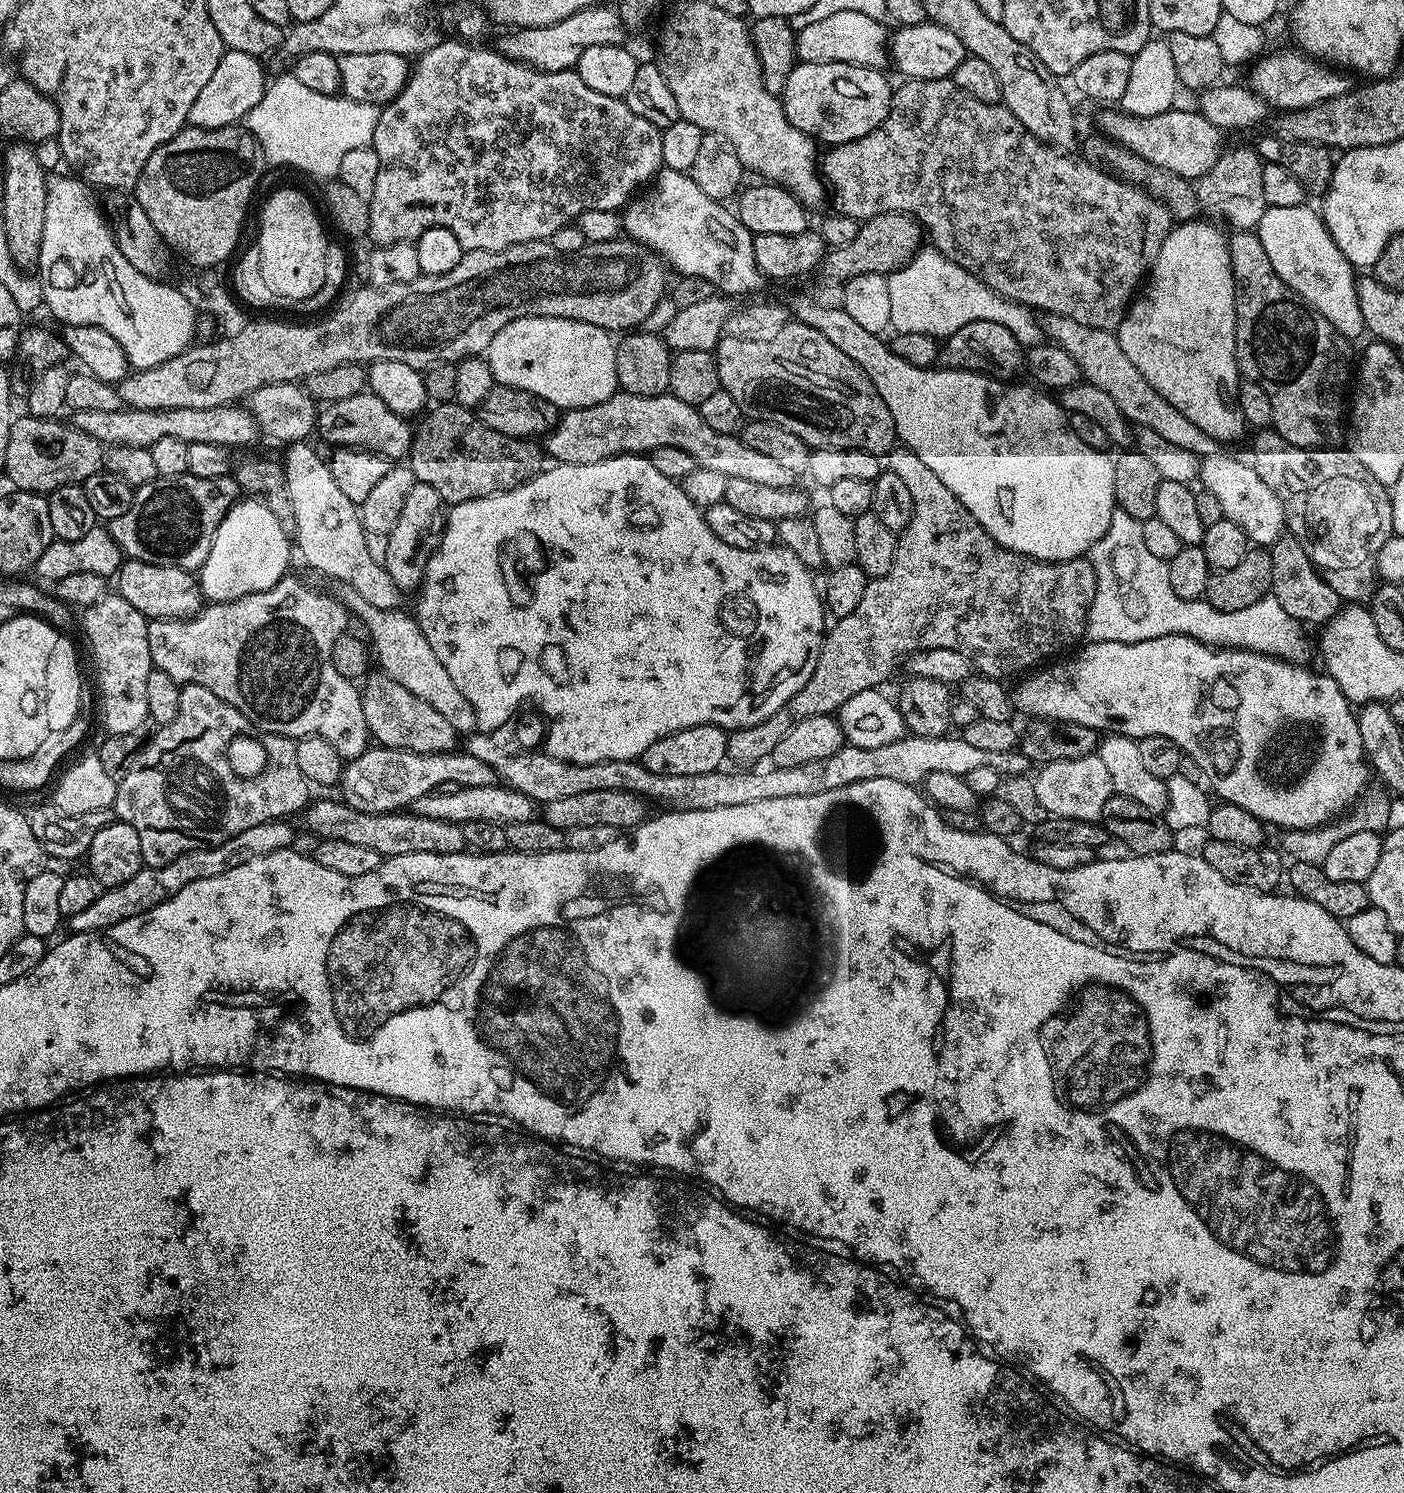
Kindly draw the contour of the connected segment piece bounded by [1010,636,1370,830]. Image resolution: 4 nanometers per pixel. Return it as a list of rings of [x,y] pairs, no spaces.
[[[1163,636],[1162,638],[1150,638],[1146,642],[1130,642],[1129,644],[1094,640],[1085,643],[1075,654],[1057,659],[1025,675],[1019,681],[1021,684],[1016,689],[1014,687],[1011,689],[1010,695],[1015,711],[1025,712],[1028,718],[1090,726],[1098,733],[1131,736],[1137,742],[1147,736],[1170,738],[1170,742],[1177,744],[1183,755],[1194,758],[1194,762],[1202,766],[1202,774],[1206,774],[1210,788],[1220,795],[1219,799],[1223,803],[1242,806],[1242,810],[1254,814],[1254,818],[1258,818],[1266,826],[1272,827],[1273,824],[1274,827],[1280,828],[1279,830],[1307,830],[1335,821],[1341,815],[1339,812],[1343,808],[1351,809],[1353,807],[1351,804],[1359,798],[1360,791],[1368,784],[1370,767],[1364,757],[1362,734],[1358,734],[1357,713],[1353,705],[1349,703],[1332,677],[1320,670],[1311,672],[1308,668],[1300,667],[1304,666],[1296,662],[1278,660],[1275,656],[1263,656],[1260,652],[1248,652],[1244,648],[1213,648],[1212,645],[1203,644],[1202,641],[1189,636]]]

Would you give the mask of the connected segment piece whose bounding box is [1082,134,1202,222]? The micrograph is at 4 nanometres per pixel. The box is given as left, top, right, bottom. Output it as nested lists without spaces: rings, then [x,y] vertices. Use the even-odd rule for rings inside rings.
[[[1095,135],[1085,138],[1083,159],[1089,162],[1099,162],[1113,176],[1125,180],[1128,184],[1138,186],[1143,192],[1149,192],[1155,200],[1166,206],[1166,210],[1170,210],[1173,221],[1195,220],[1201,215],[1200,199],[1193,181],[1174,174],[1174,170],[1162,170],[1162,166],[1154,166],[1154,162],[1146,162],[1146,158],[1134,154],[1134,150],[1126,150],[1126,146],[1114,142],[1108,136]]]

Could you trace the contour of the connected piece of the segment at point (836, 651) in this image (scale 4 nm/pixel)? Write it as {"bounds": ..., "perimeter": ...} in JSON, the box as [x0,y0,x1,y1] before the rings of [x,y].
{"bounds":[728,446,1096,766],"perimeter":[[[903,446],[893,448],[887,453],[886,468],[902,478],[914,502],[914,514],[910,514],[910,522],[896,541],[894,566],[890,566],[886,574],[869,579],[866,594],[862,594],[862,602],[858,602],[858,610],[836,620],[833,628],[831,625],[825,631],[818,666],[814,666],[810,682],[806,682],[806,686],[802,686],[802,690],[798,690],[798,694],[782,706],[782,710],[770,714],[766,722],[758,722],[758,726],[749,728],[733,728],[728,732],[728,760],[736,763],[733,765],[756,766],[767,761],[774,746],[778,746],[779,740],[789,730],[794,730],[798,722],[839,713],[841,706],[850,702],[854,694],[884,686],[880,684],[886,683],[895,674],[896,667],[899,664],[901,667],[908,657],[917,652],[958,650],[958,654],[972,662],[979,675],[1004,682],[1007,676],[1019,677],[1053,658],[1071,653],[1085,639],[1088,611],[1096,593],[1096,575],[1091,559],[1062,560],[1059,564],[1050,564],[1046,560],[1036,560],[1003,548],[990,538],[990,534],[986,534],[986,530],[982,530],[974,514],[970,514],[970,510],[954,498],[942,478],[938,478],[938,474],[934,474],[934,470],[930,470],[930,466],[926,466],[914,450]]]}

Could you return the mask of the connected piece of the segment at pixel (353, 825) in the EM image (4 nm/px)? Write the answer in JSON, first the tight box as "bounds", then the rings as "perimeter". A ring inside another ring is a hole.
{"bounds":[303,799,465,858],"perimeter":[[[343,799],[316,800],[303,809],[304,824],[320,840],[351,842],[378,850],[382,858],[398,854],[458,854],[465,851],[462,827],[434,818],[417,816],[410,810],[399,812],[363,812],[354,810]]]}

